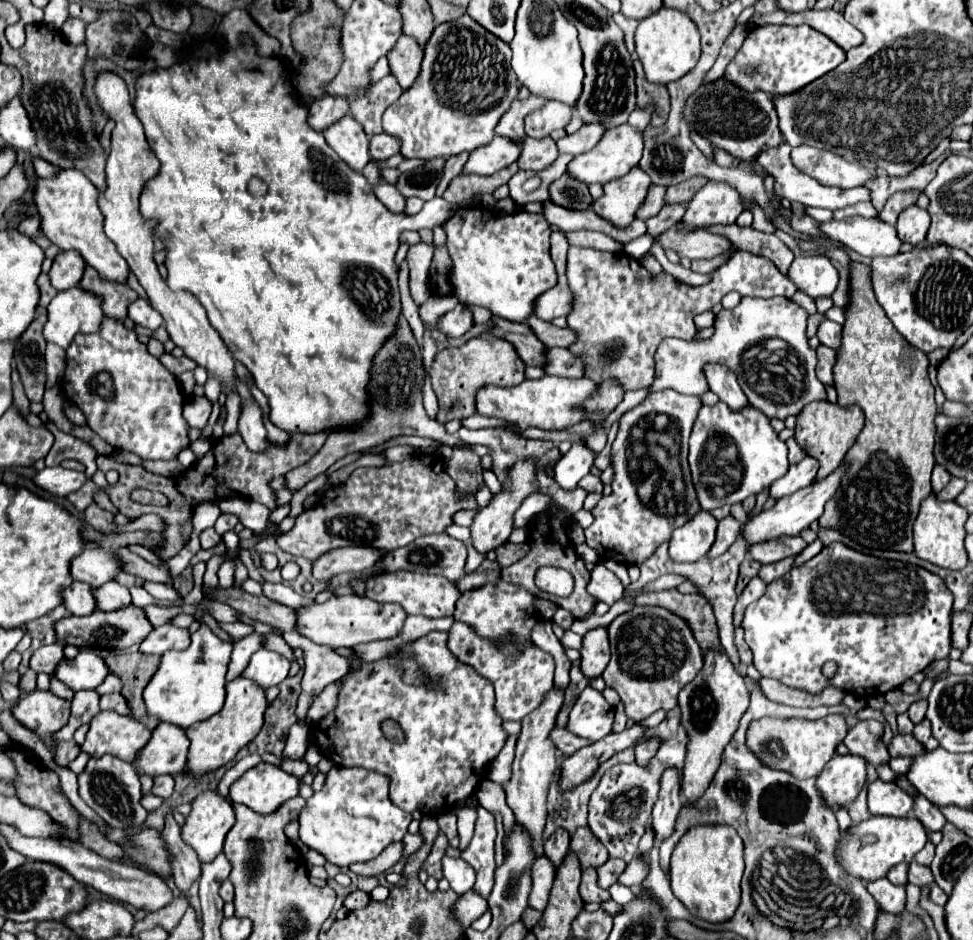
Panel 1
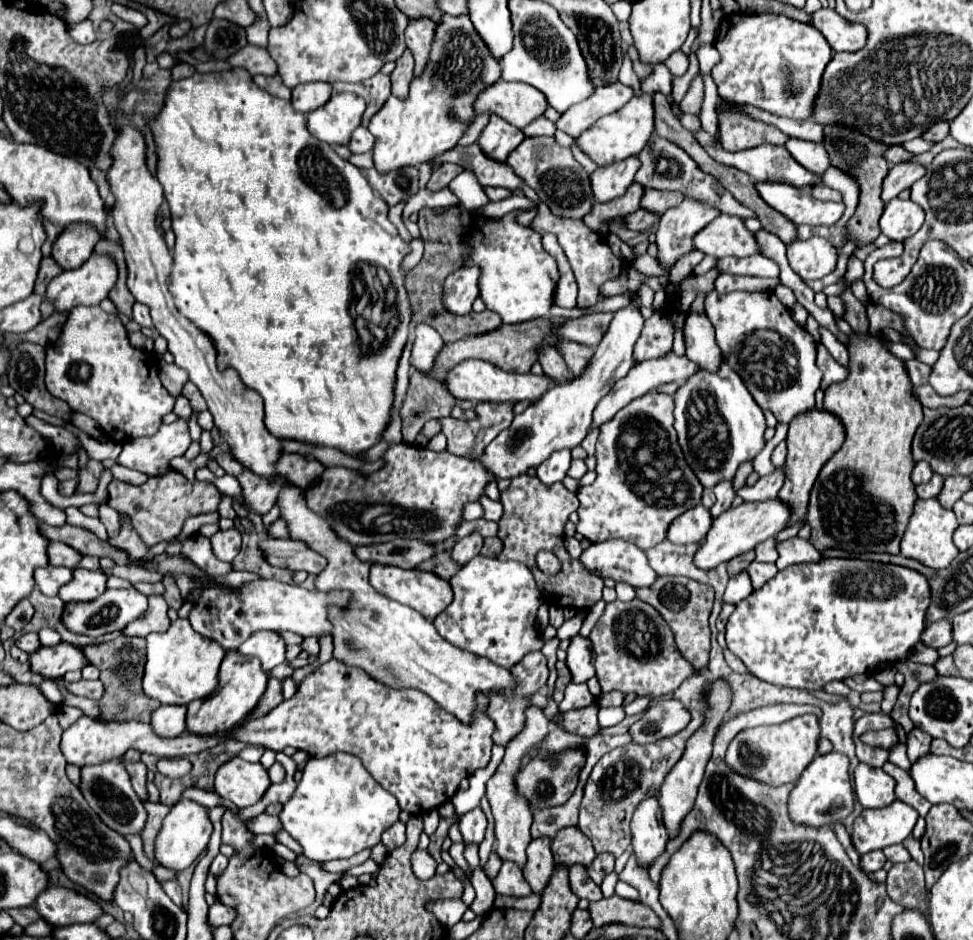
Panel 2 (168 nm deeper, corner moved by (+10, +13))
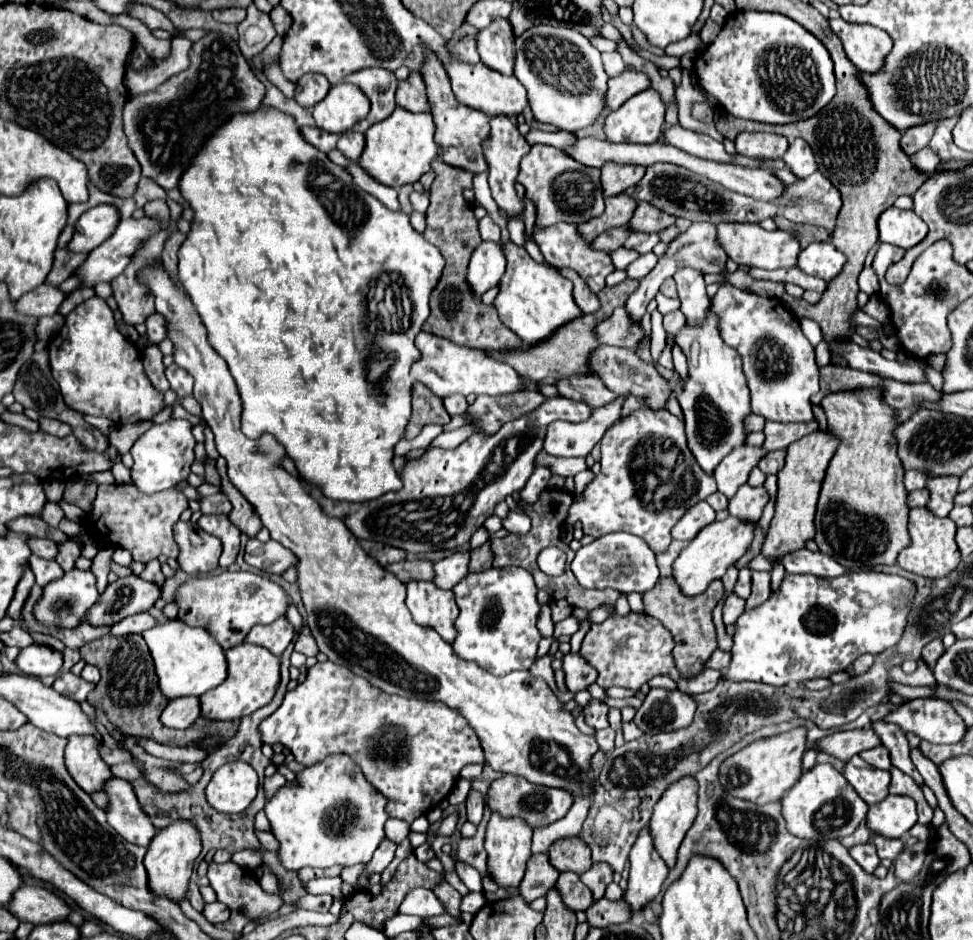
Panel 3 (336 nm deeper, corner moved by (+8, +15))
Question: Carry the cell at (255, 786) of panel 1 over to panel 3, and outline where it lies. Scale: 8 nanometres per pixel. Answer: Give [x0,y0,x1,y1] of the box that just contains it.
[206,761,258,813]

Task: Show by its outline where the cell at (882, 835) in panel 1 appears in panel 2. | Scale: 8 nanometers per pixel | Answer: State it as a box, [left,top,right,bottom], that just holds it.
[852,799,918,855]

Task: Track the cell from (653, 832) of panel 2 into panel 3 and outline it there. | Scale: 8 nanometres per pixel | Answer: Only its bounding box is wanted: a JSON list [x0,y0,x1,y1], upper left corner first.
[624,827,668,913]

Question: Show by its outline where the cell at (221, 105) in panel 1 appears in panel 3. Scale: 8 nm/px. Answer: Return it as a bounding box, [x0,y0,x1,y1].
[178,105,444,501]

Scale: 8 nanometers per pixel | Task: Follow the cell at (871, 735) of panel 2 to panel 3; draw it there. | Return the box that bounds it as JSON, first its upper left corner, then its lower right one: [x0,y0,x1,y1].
[816,729,882,761]

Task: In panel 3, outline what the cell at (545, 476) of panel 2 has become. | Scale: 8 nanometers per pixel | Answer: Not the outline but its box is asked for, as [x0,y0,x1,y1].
[520,465,552,501]

